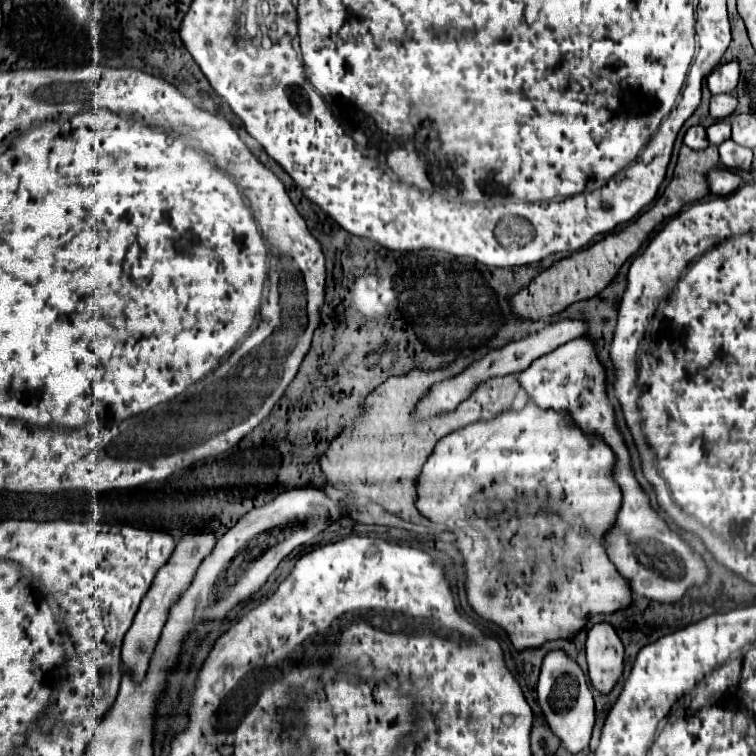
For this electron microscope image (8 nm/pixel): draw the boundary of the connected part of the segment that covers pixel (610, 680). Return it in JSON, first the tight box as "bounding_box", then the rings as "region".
{"bounding_box":[586,621,624,693],"region":[[[600,621],[588,631],[586,653],[592,685],[598,691],[608,693],[624,669],[624,647],[608,621]]]}

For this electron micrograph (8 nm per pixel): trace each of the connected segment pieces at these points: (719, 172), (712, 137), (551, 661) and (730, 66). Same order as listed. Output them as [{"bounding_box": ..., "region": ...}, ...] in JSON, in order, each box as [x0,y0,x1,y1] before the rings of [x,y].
[{"bounding_box":[706,167,740,195],"region":[[[714,167],[706,173],[706,183],[708,183],[708,189],[710,193],[714,195],[728,195],[732,191],[738,189],[740,185],[740,177],[728,169],[720,169],[720,167]]]},{"bounding_box":[706,119,730,145],"region":[[[726,119],[716,121],[716,123],[710,125],[706,131],[708,131],[708,141],[710,141],[712,145],[720,145],[720,143],[724,143],[726,139],[730,139],[730,125],[728,125]]]},{"bounding_box":[538,649,594,753],"region":[[[554,649],[544,657],[538,681],[538,703],[550,729],[560,737],[562,745],[570,753],[578,753],[588,747],[594,727],[594,697],[584,671],[562,649]]]},{"bounding_box":[708,61,740,95],"region":[[[736,61],[720,65],[718,69],[714,69],[708,75],[708,89],[710,89],[710,93],[712,95],[732,93],[736,89],[736,85],[738,85],[738,75],[740,75],[740,69],[738,69]]]}]

